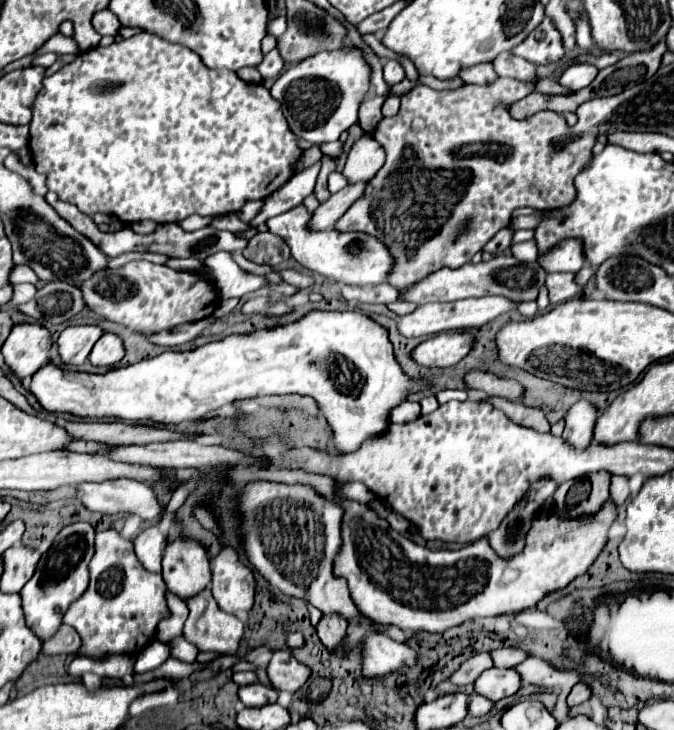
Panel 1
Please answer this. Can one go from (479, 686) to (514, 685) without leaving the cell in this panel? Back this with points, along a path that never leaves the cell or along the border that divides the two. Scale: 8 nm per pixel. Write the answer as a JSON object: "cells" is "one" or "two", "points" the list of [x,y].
{"cells":"one","points":[[496,682]]}

